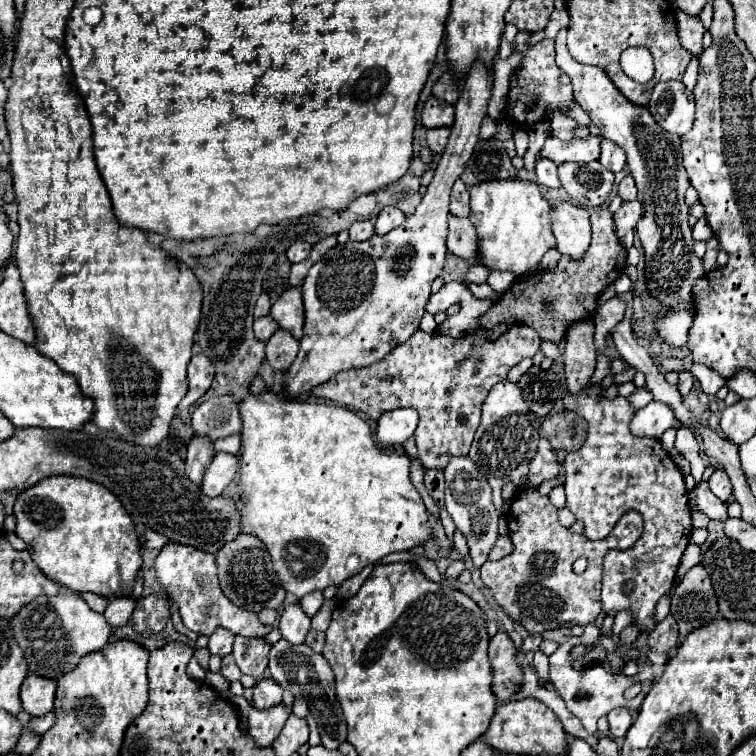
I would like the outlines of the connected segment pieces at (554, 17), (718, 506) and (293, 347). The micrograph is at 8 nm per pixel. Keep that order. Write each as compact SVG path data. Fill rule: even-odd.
M554 10L550 16L548 26L544 29L545 36L555 39L557 33L562 28L568 28L570 23L570 16L567 10Z
M700 482L694 486L694 500L690 502L690 508L694 512L702 512L706 514L708 518L712 520L726 520L728 518L728 512L726 512L726 504L722 504L714 494L712 490L708 488L708 482Z
M276 330L266 342L266 360L274 370L288 370L298 354L298 340L288 330Z

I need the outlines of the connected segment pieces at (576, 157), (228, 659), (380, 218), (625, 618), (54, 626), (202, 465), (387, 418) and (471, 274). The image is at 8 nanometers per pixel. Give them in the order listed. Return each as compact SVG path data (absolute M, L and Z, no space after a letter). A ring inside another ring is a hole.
M548 136L536 158L548 158L556 164L562 164L562 162L592 162L598 160L598 154L600 138L590 136L588 140L576 138L572 142L562 142L556 136Z
M228 654L228 656L222 658L222 670L220 670L220 674L222 674L226 680L230 680L230 682L232 682L232 680L240 680L242 672L240 672L240 668L236 666L232 654Z
M386 206L386 208L382 208L380 214L376 216L376 224L374 224L374 226L376 226L376 234L386 234L386 232L398 228L404 220L406 220L406 216L404 216L398 208Z
M620 612L620 614L616 614L614 628L612 628L612 636L618 636L628 624L632 624L632 614L628 614L628 612Z
M76 592L38 596L12 618L12 630L14 638L24 650L30 672L50 680L58 680L64 676L64 672L72 672L72 668L80 664L80 658L84 658L88 652L102 650L112 636L112 626L106 622L106 618L92 612Z
M194 436L188 444L188 456L186 456L186 474L194 484L200 484L200 478L204 476L208 464L214 456L214 442L204 440L204 436Z
M400 408L386 412L378 420L378 428L376 428L378 442L386 446L402 444L414 434L416 424L418 424L418 412L414 408Z
M470 266L470 270L466 272L464 276L464 282L470 284L470 282L476 282L476 284L482 284L486 278L488 278L490 270L486 266Z

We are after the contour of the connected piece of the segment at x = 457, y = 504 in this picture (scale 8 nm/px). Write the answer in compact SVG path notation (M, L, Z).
M458 456L456 460L450 460L444 468L446 476L446 510L452 516L458 530L468 540L470 546L470 558L476 568L480 568L488 560L488 552L494 546L498 538L498 516L492 504L492 490L486 478L478 478L478 468L468 456Z

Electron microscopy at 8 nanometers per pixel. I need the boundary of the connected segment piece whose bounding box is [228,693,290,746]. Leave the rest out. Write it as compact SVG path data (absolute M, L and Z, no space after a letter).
M229 693L228 700L238 708L238 712L248 714L250 720L250 736L260 744L260 746L270 746L276 736L280 734L284 722L290 716L290 710L284 708L284 704L278 704L276 708L270 708L268 712L258 712L252 708L243 696L236 696Z

